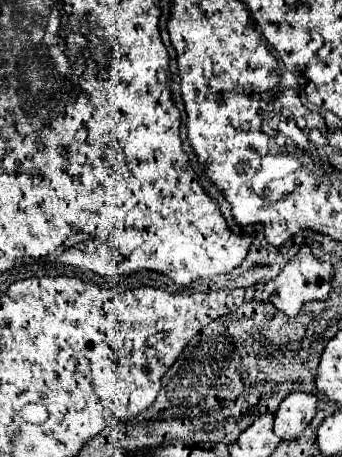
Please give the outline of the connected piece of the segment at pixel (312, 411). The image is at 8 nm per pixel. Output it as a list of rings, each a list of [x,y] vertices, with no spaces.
[[[291,392],[275,414],[275,430],[283,440],[297,438],[317,414],[317,396],[307,392]]]

